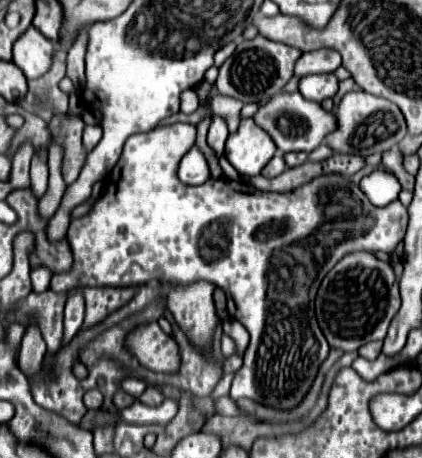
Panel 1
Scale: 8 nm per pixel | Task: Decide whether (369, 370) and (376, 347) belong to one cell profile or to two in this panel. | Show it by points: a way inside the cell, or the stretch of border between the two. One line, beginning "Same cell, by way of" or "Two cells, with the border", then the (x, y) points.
Two cells, with the border (359, 356), (363, 357), (364, 359), (367, 359), (368, 361), (375, 361), (381, 354)

